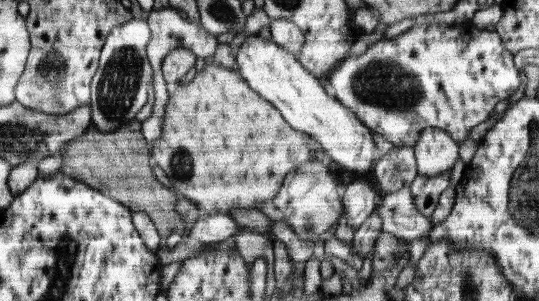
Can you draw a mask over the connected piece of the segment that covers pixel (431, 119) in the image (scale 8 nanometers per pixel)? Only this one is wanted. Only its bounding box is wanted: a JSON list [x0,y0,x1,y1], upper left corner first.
[321,17,521,148]

